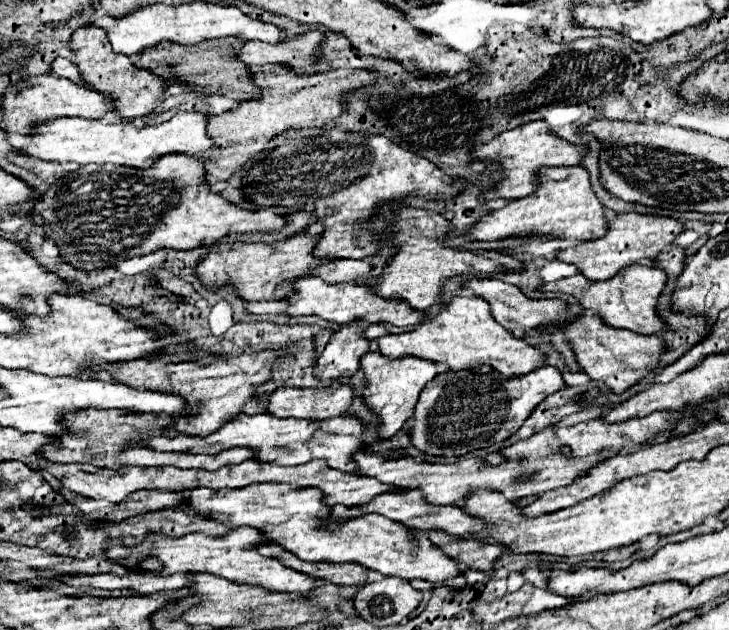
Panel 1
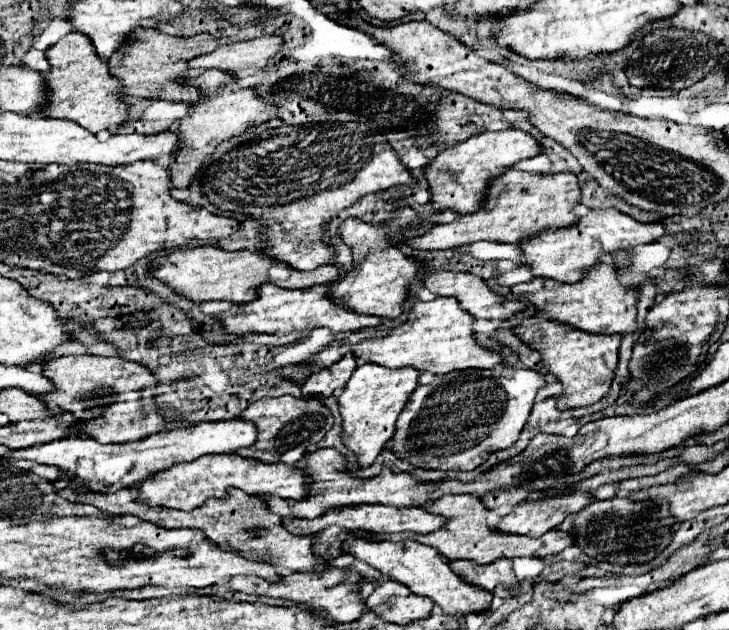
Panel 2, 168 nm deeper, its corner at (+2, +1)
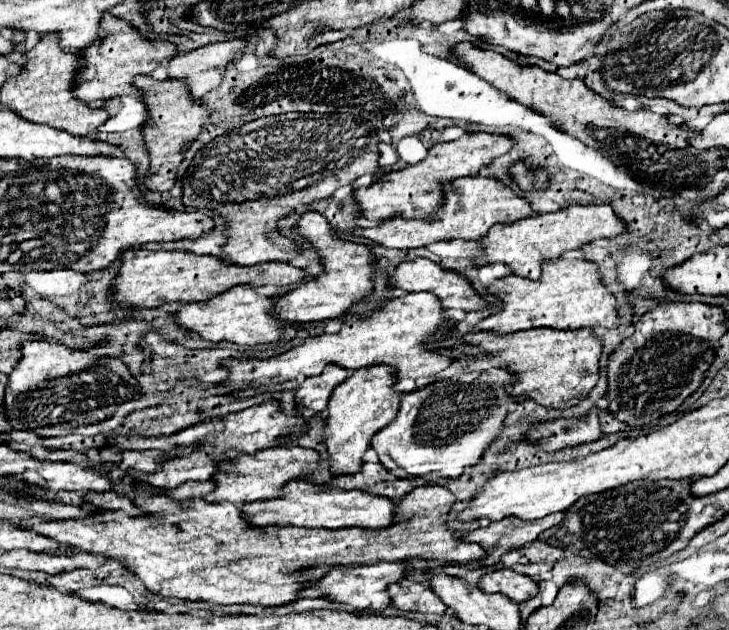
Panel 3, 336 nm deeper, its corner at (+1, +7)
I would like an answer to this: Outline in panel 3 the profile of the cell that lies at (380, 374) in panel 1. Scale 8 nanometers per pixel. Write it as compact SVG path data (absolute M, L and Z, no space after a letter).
M370 365L370 369L356 369L344 383L340 383L328 403L328 427L324 431L324 443L332 455L332 473L358 473L362 469L362 457L370 447L370 441L378 429L394 421L402 393L396 391L398 377L388 365Z

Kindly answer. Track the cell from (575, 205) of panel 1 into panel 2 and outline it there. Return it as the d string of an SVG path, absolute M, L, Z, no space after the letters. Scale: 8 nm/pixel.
M507 171L501 177L493 179L485 205L479 211L469 215L459 215L453 223L433 225L425 235L405 239L403 243L413 249L453 249L459 245L475 241L499 241L499 243L519 243L527 235L533 235L547 227L567 227L577 221L577 215L571 211L579 203L579 183L571 173L557 175L535 175L523 171Z

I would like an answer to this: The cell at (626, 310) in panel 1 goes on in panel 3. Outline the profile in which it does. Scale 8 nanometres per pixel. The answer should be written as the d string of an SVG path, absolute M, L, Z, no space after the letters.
M558 259L552 263L544 263L538 281L510 275L492 283L488 287L488 293L502 299L504 309L482 319L476 329L488 329L496 333L510 333L532 327L590 329L616 327L620 321L620 317L616 315L616 297L604 285L598 265L586 259Z

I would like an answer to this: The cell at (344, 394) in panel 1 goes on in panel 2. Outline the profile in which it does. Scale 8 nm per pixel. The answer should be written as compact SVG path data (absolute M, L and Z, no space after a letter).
M283 395L277 399L261 399L241 411L239 419L257 427L257 441L249 449L237 451L243 459L255 459L261 463L297 463L307 451L317 449L317 443L333 425L333 415L319 399L297 399Z

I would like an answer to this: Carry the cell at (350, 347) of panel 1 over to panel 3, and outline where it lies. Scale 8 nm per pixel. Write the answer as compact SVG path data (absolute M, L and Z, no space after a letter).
M326 365L326 369L318 377L306 377L304 383L296 389L296 405L304 405L316 413L326 409L326 401L330 393L348 377L346 369L338 369L338 365Z

